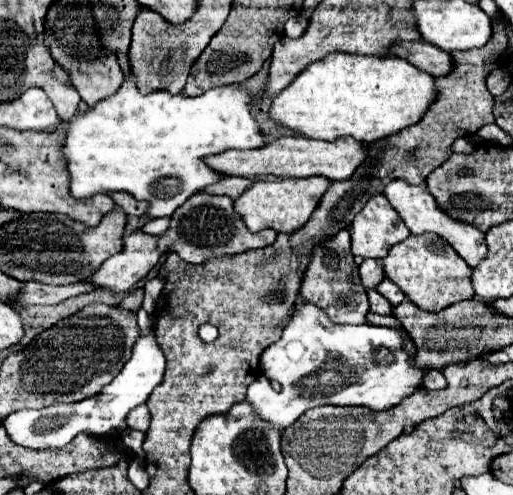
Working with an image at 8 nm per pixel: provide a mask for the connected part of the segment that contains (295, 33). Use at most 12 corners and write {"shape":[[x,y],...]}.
{"shape":[[296,16],[286,22],[286,36],[298,38],[306,32],[308,18]]}

